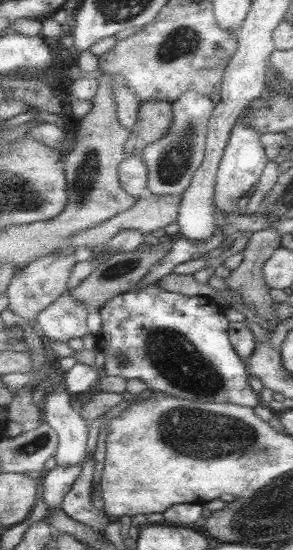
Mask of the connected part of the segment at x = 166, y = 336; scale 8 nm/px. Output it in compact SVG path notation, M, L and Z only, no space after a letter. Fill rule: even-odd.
M152 284L108 300L98 312L102 324L95 333L98 349L106 358L101 370L104 376L140 380L152 392L165 392L183 401L228 402L250 408L256 408L260 404L258 394L249 384L252 378L246 370L245 361L240 358L230 342L229 321L219 303L213 299L170 293ZM118 356L124 356L126 364L119 364Z

